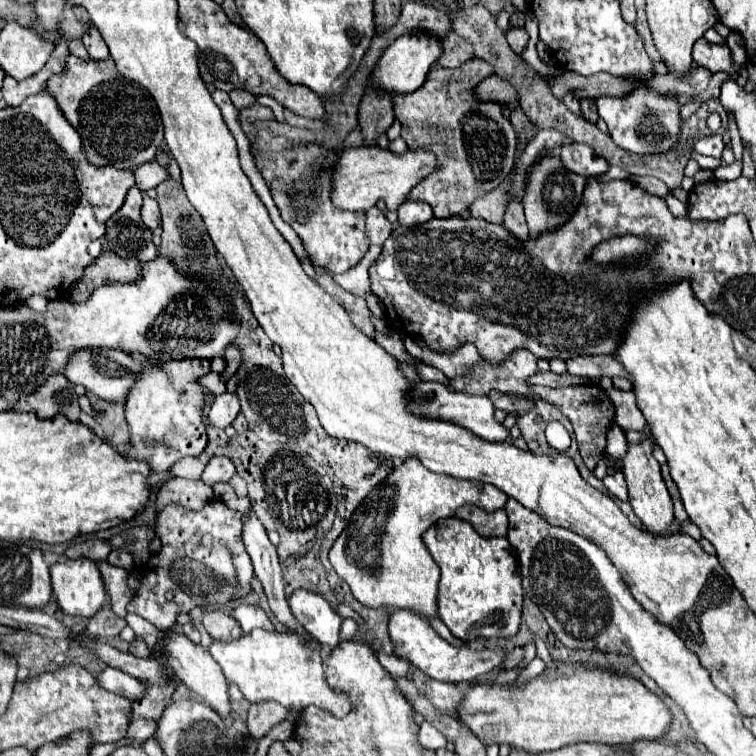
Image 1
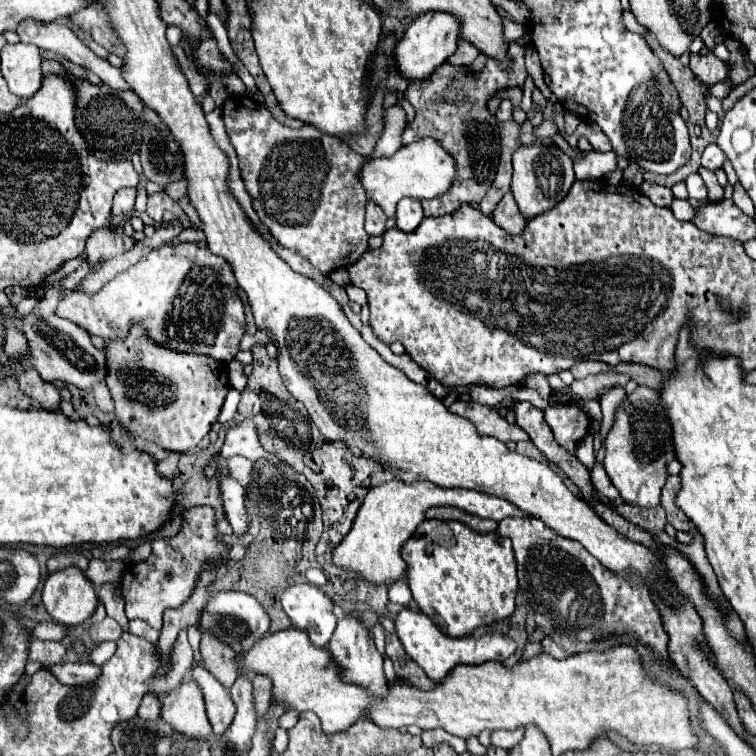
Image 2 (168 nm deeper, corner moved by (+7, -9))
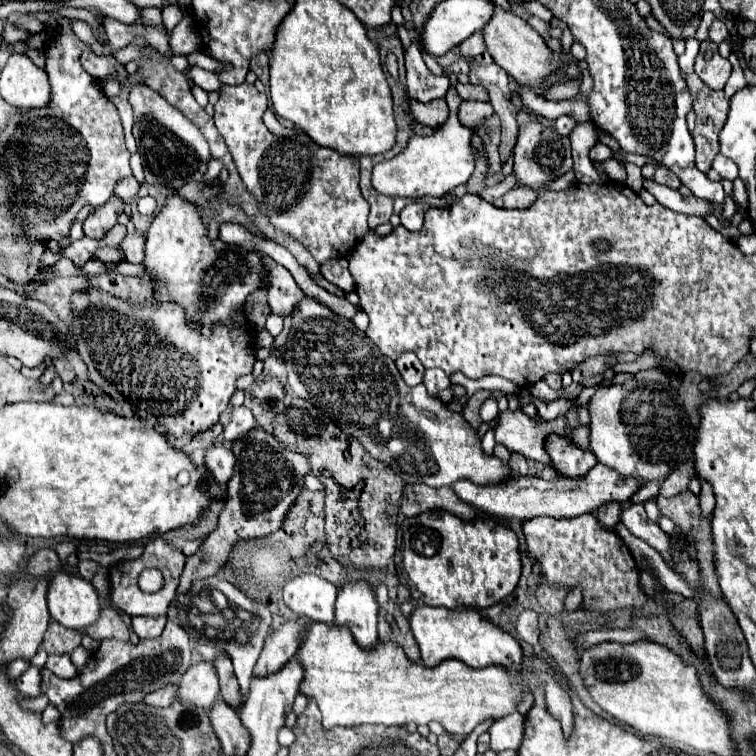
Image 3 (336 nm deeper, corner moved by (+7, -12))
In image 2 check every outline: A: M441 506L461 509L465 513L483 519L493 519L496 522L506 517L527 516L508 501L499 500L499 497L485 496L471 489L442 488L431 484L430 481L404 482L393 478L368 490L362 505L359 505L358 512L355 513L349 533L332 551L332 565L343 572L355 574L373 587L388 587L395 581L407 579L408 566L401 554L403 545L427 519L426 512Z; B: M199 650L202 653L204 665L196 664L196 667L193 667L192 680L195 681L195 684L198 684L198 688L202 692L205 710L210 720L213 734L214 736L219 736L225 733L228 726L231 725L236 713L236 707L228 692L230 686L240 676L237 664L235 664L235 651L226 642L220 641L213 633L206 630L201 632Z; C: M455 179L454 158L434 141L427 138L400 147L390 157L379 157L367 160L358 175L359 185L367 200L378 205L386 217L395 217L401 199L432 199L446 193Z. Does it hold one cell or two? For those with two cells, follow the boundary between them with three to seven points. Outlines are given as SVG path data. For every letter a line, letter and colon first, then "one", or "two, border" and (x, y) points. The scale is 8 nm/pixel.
A: one
B: two, border (204, 665), (215, 678), (227, 689)
C: one

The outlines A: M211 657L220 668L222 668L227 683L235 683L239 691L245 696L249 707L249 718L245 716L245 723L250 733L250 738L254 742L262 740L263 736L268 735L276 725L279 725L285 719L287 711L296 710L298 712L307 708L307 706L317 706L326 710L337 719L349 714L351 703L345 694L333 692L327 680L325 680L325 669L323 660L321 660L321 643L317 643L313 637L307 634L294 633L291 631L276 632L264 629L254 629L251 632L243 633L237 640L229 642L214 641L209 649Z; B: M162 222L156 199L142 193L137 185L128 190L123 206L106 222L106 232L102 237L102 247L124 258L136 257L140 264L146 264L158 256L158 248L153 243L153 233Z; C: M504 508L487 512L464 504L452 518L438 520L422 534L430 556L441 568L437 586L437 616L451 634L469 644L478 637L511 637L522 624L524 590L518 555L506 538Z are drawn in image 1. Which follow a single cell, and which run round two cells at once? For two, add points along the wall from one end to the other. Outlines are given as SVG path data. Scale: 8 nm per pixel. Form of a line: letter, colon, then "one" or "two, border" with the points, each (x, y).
A: two, border (248, 704), (250, 702), (273, 700), (288, 710)
B: two, border (143, 193), (139, 213), (144, 225), (152, 230)
C: two, border (455, 516), (465, 519), (480, 535), (505, 537)

